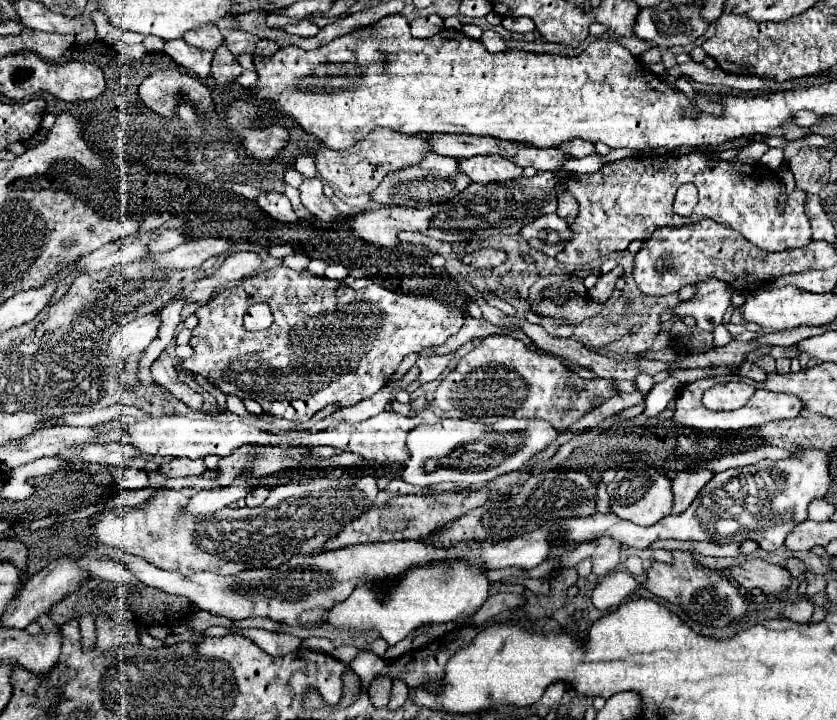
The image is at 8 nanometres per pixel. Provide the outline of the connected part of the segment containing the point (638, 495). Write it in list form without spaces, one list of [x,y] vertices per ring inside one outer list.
[[[642,464],[618,468],[614,480],[608,484],[608,496],[610,496],[612,512],[638,526],[652,526],[660,522],[664,516],[672,512],[672,504],[674,504],[672,480],[666,474]]]

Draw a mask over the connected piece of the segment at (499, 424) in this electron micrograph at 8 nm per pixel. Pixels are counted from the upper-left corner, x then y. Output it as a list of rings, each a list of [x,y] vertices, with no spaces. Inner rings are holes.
[[[500,416],[496,423],[487,426],[470,418],[442,418],[436,424],[424,424],[408,432],[410,458],[402,470],[402,480],[414,486],[432,486],[438,482],[458,482],[470,486],[484,484],[500,474],[520,470],[532,456],[546,450],[558,434],[560,432],[556,428],[550,428],[550,424],[541,419]],[[514,432],[521,433],[521,442],[512,452],[506,452],[506,436]]]

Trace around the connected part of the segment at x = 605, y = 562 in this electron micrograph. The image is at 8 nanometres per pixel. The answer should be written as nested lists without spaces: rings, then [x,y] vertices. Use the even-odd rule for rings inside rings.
[[[602,538],[602,540],[598,540],[598,546],[592,554],[592,572],[596,576],[612,574],[618,560],[620,560],[620,544],[616,540]]]

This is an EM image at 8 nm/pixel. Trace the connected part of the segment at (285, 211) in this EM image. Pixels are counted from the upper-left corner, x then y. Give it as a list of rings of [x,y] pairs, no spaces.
[[[260,192],[256,202],[274,220],[296,222],[296,214],[292,210],[292,204],[284,194],[280,194],[280,192]]]

